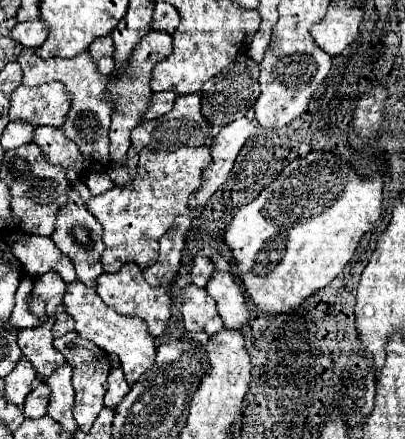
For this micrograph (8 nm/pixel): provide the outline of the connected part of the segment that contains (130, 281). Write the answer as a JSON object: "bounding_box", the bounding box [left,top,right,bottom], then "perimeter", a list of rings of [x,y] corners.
{"bounding_box":[96,263,172,337],"perimeter":[[[128,263],[128,265],[122,265],[122,269],[118,273],[102,273],[98,277],[96,293],[116,313],[120,313],[120,315],[134,315],[134,317],[144,319],[148,323],[148,331],[152,333],[152,337],[158,337],[158,335],[164,333],[166,323],[170,319],[170,311],[172,311],[172,295],[170,295],[170,289],[150,287],[144,281],[142,269],[138,265]]]}

